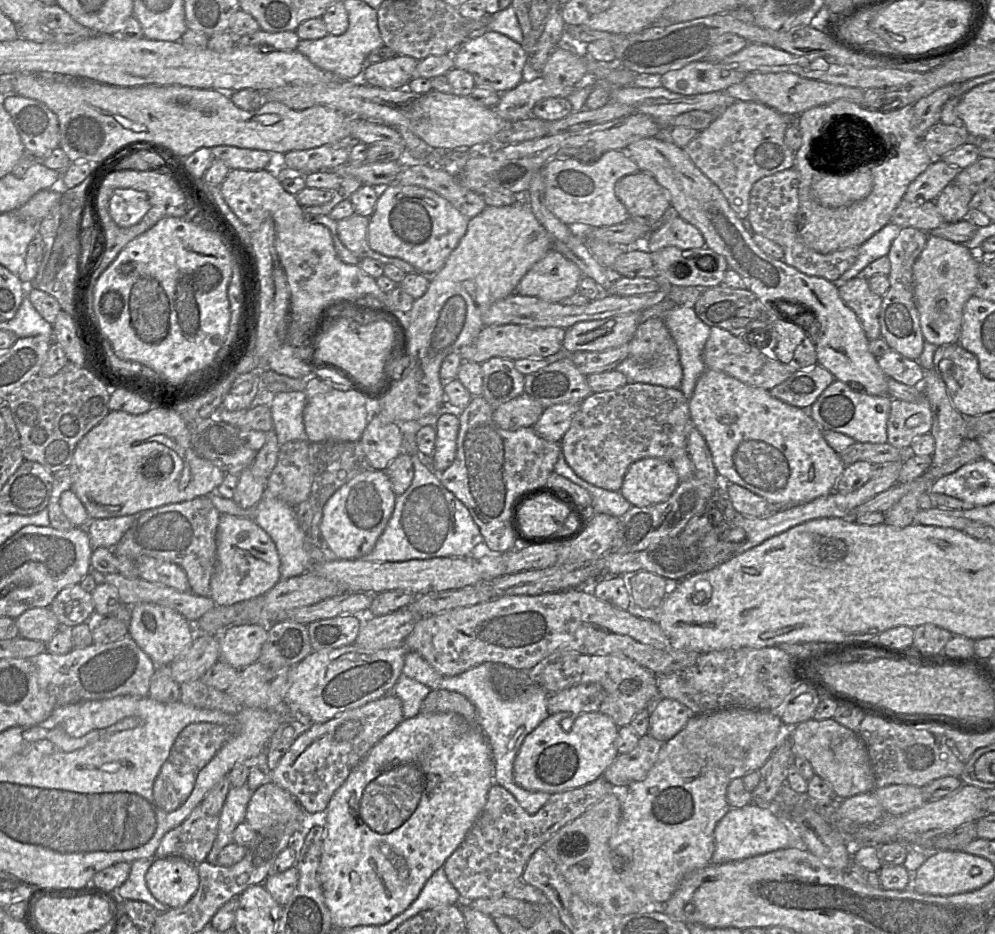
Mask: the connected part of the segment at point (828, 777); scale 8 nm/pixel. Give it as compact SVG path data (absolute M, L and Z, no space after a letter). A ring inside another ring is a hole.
M833 718L804 721L790 730L793 757L806 759L814 773L828 782L838 800L874 791L875 777L866 746L857 732Z

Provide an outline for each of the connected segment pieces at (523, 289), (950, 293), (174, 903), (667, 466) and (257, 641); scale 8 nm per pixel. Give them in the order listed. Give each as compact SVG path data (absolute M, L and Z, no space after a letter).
M551 249L523 276L515 293L549 303L560 303L578 291L582 277L575 263Z
M928 235L927 243L913 265L913 290L919 313L921 330L926 342L937 347L959 343L966 302L974 295L978 280L979 256L963 244L935 235Z
M175 855L153 857L145 879L151 894L169 908L185 905L199 886L197 864Z
M647 457L629 466L620 492L632 506L645 507L666 501L679 482L669 461Z
M231 625L218 634L219 660L242 670L258 661L262 646L268 636L268 625Z

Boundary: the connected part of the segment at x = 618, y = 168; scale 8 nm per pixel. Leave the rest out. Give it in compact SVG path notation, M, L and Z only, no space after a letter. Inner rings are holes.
M620 150L607 151L591 164L573 158L551 159L543 167L546 206L558 220L576 229L583 237L587 229L623 223L630 216L617 198L615 186L620 179L639 170L627 153Z

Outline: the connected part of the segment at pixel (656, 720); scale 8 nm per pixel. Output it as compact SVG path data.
M659 698L650 708L649 733L661 742L667 742L679 733L694 714L681 702Z

